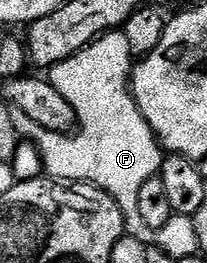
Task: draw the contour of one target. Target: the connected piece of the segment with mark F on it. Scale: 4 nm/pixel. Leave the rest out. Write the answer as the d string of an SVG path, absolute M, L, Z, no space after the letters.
M123 30L119 31L107 31L105 35L101 35L100 38L95 39L90 45L86 45L78 53L74 53L74 57L70 57L66 61L62 61L58 65L54 65L50 68L50 81L54 85L54 89L58 89L58 93L62 93L62 97L66 97L66 101L70 101L70 105L74 109L76 114L76 122L78 129L73 130L71 133L61 133L58 131L47 131L42 129L38 125L29 123L27 121L20 121L16 124L17 136L23 137L25 140L31 141L36 144L38 150L40 150L40 156L44 162L43 174L51 177L57 181L67 181L69 183L86 183L91 185L97 191L105 191L110 197L114 197L114 201L122 209L125 220L130 221L127 224L127 234L134 236L138 241L142 241L145 245L152 245L157 242L158 233L154 229L150 229L146 225L146 221L142 221L142 213L138 213L138 193L142 189L142 185L146 185L146 181L157 178L160 173L160 167L165 161L166 152L160 145L160 140L157 139L155 133L150 129L150 125L142 117L142 113L138 109L136 100L132 98L132 89L130 86L130 80L132 78L132 69L134 66L134 56L130 49L130 41L126 41Z

